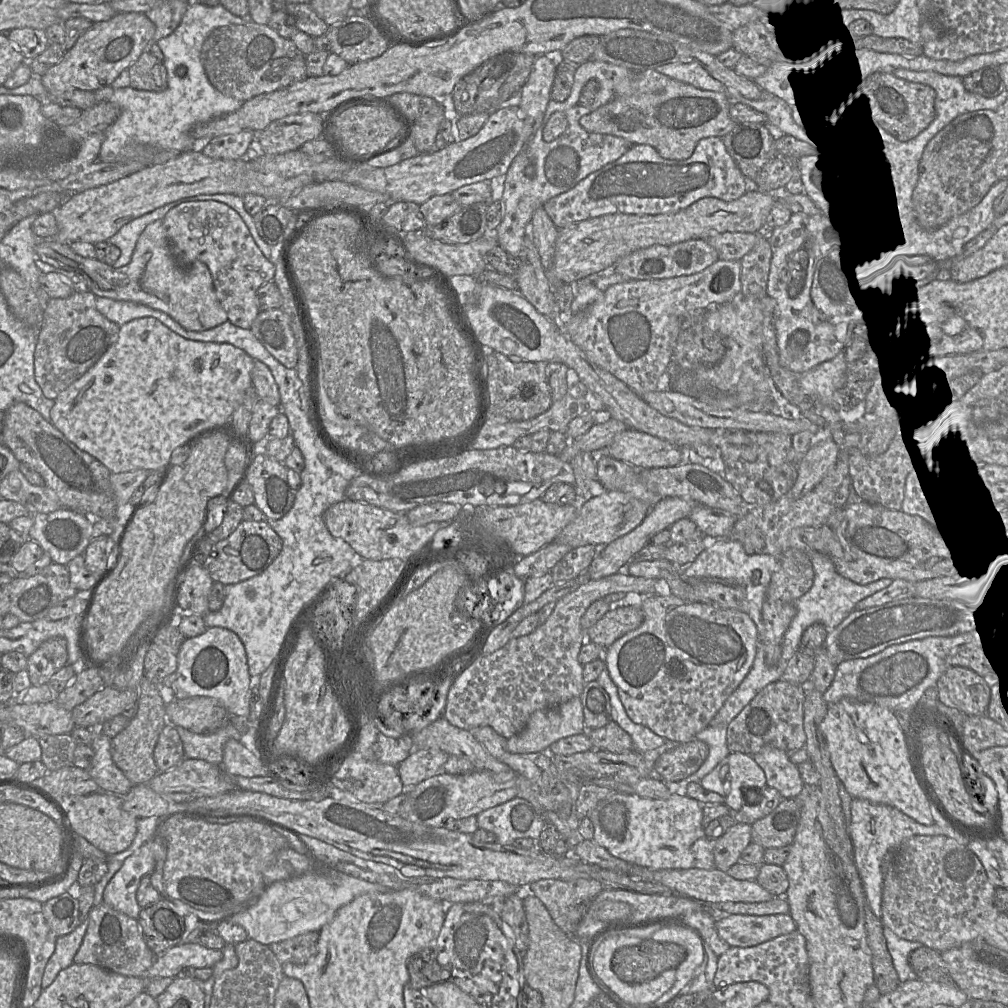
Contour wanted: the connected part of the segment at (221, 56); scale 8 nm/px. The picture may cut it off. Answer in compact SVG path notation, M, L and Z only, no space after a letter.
M247 18L244 25L213 29L205 38L200 58L212 86L225 96L245 102L257 95L273 92L307 78L306 56L290 40L269 26Z

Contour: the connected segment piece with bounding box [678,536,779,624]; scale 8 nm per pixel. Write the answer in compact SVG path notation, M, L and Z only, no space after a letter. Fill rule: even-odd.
M704 536L704 550L686 568L678 567L686 578L719 578L743 590L747 600L747 615L755 624L760 623L761 608L772 574L779 568L779 557L768 554L748 554L739 540ZM754 571L760 571L760 581L753 583Z

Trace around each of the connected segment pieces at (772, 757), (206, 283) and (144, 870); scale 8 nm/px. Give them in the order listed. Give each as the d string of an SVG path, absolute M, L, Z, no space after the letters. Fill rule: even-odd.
M764 746L752 757L764 771L766 785L779 791L783 798L798 797L805 784L797 765L791 762L787 752Z
M156 220L147 225L137 240L131 261L120 268L113 268L96 258L82 257L76 254L69 244L60 243L54 239L39 239L35 247L35 253L38 259L56 269L73 272L83 277L88 291L96 296L131 301L160 310L168 314L186 330L205 331L228 320L227 313L216 296L208 267L201 261L193 262L187 269L183 269L177 264L162 220Z
M150 841L124 860L121 868L107 884L103 902L118 912L138 919L141 908L136 900L136 892L141 878L150 875L154 868L155 859Z

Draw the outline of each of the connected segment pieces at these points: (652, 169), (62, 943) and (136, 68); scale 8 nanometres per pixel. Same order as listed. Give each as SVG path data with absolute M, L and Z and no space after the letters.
M720 137L701 139L688 159L663 158L647 144L633 144L617 160L606 164L542 206L558 229L607 214L657 215L675 213L694 202L715 197L733 201L749 189L749 181L727 152Z
M88 918L80 923L72 932L60 936L56 940L55 950L48 960L42 977L42 990L47 988L58 973L74 963L74 956L81 946L88 928Z
M149 51L128 67L130 87L136 90L161 92L167 87L167 70L162 61Z

